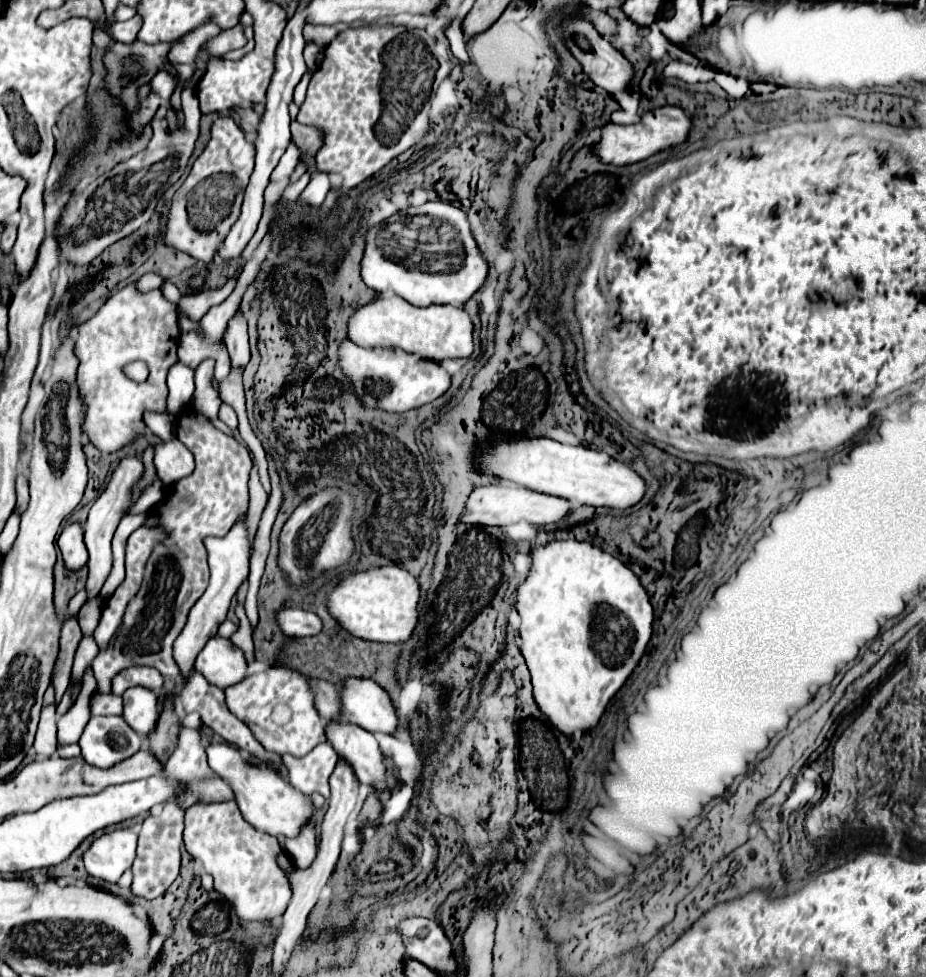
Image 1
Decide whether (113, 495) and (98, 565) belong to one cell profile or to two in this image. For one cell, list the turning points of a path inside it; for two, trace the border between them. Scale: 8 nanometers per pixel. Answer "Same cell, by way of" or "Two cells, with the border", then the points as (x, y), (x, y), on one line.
Same cell, by way of (92, 545)

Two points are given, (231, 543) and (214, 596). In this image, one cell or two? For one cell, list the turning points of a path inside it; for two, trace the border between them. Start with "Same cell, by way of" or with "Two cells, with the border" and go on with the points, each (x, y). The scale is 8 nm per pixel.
Same cell, by way of (221, 570)

